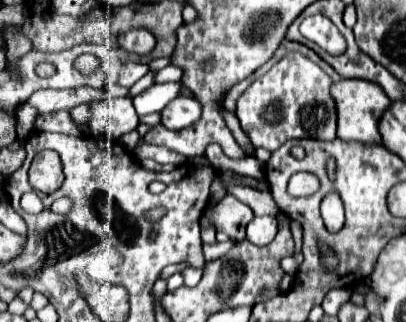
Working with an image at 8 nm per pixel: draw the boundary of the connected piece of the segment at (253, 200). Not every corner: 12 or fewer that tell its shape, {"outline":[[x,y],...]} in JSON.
{"outline":[[238,180],[228,192],[248,204],[256,216],[278,216],[268,190],[256,192]]}

